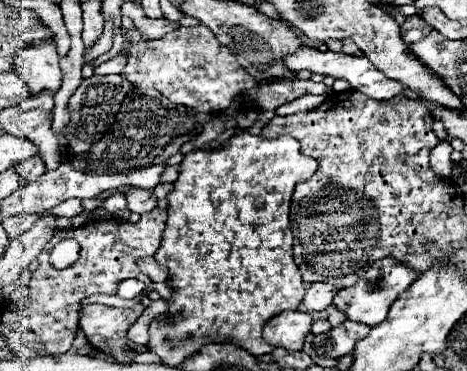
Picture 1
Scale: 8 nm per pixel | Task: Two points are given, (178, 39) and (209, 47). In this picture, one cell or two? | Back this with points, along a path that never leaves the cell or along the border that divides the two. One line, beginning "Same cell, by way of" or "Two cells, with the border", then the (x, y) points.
Same cell, by way of (193, 47)

